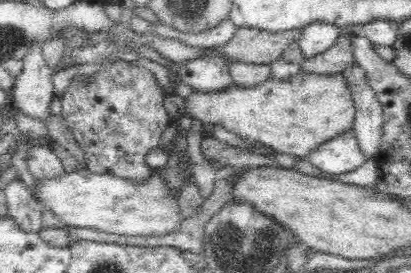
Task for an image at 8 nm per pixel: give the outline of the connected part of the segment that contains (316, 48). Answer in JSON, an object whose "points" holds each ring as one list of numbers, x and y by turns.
{"points":[[314,21,302,28,302,35,297,40,303,50,303,59,329,49,339,39,340,30,339,26,323,21]]}

